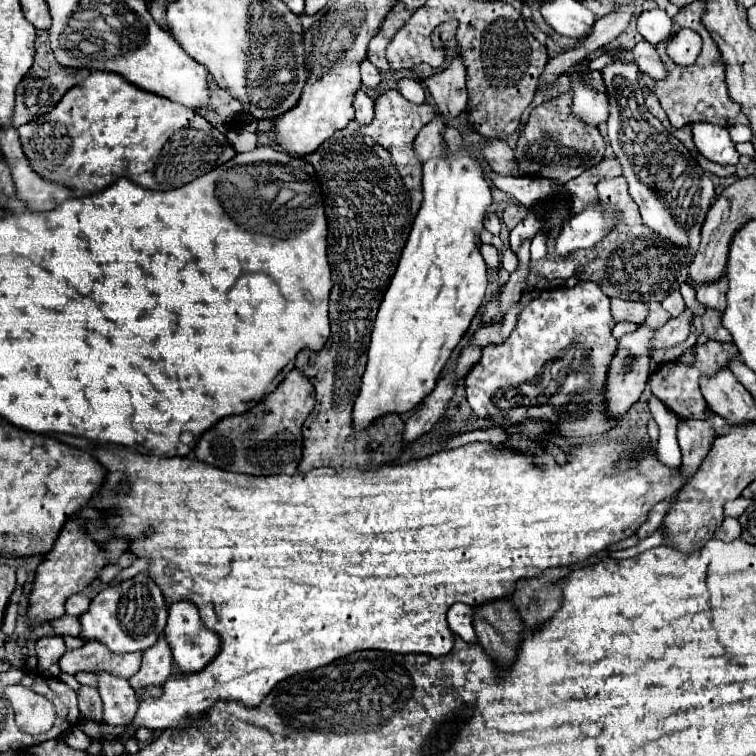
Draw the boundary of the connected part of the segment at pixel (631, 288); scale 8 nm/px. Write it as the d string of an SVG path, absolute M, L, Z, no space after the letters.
M625 177L599 181L597 191L599 191L601 201L607 201L607 207L613 207L617 211L618 218L611 235L609 235L609 241L599 243L585 251L574 251L569 257L555 259L553 241L559 235L559 229L561 229L565 217L569 217L569 207L565 201L555 201L553 207L551 207L551 203L545 203L545 213L547 213L545 225L549 227L547 257L539 259L539 261L531 261L529 285L533 285L537 275L543 275L549 281L579 277L579 279L595 281L607 297L643 301L643 303L663 301L673 291L679 291L679 287L683 283L691 285L691 281L687 281L687 275L689 275L687 269L689 269L693 257L683 257L683 249L675 249L675 245L671 245L667 241L659 241L659 237L653 237L651 229L647 229L641 221L639 208L631 199Z

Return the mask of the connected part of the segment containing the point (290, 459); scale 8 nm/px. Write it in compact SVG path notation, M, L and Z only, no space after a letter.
M297 369L289 371L283 383L259 405L243 415L221 419L197 443L195 457L203 463L247 475L295 475L301 461L301 427L315 405L315 389Z

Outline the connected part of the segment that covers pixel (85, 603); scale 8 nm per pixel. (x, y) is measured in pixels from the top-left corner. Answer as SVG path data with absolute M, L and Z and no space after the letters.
M71 595L65 603L65 611L71 617L81 617L89 609L89 599L83 595Z

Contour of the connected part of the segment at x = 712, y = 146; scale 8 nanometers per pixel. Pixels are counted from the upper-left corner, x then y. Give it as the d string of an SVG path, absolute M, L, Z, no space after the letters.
M693 123L691 125L693 143L703 157L719 165L737 165L739 153L735 151L733 141L725 127L711 123Z

